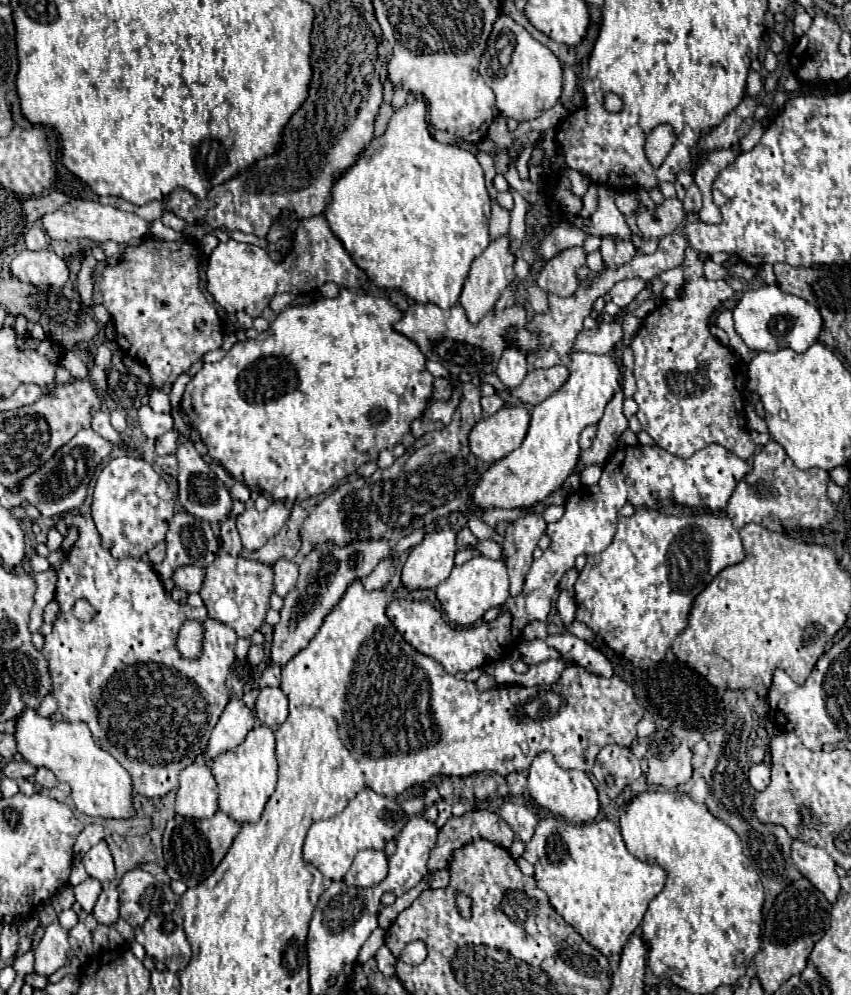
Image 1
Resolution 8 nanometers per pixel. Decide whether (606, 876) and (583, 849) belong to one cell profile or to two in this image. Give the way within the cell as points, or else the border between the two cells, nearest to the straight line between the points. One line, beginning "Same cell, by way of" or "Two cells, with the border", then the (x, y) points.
Same cell, by way of (599, 859)

